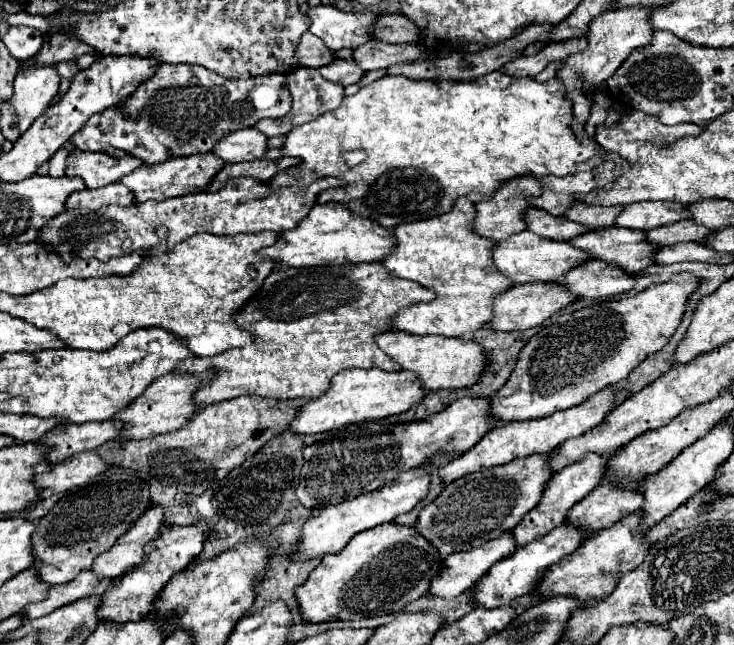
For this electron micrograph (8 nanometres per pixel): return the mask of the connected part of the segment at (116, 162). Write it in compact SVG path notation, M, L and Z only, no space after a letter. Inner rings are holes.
M72 150L66 158L66 176L82 178L86 188L100 188L118 182L124 174L130 174L138 166L142 166L142 162L134 156L112 158L104 152Z

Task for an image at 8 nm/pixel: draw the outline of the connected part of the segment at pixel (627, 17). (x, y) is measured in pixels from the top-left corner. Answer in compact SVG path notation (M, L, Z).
M624 8L624 10L612 10L612 12L604 12L598 18L594 18L588 26L586 32L586 40L588 46L578 52L568 56L562 66L558 68L558 76L566 86L566 98L572 102L572 112L574 114L590 114L592 108L592 100L588 98L588 94L584 92L584 86L590 86L590 92L594 92L594 84L596 82L604 82L606 78L610 78L618 66L628 58L628 54L636 48L646 46L652 40L652 28L648 24L648 16L654 8Z

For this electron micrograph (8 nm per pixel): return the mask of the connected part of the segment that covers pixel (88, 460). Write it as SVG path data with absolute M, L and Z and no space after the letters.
M80 452L72 458L58 462L50 472L38 474L34 478L34 486L38 490L52 490L52 492L66 492L74 486L86 484L96 474L104 472L106 464L92 452Z

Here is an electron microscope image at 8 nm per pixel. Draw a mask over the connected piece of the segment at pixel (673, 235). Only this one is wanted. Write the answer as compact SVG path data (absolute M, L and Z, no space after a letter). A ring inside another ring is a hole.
M684 220L684 222L676 222L676 224L668 224L668 226L658 226L656 230L648 230L644 232L648 242L658 244L658 246L666 246L666 244L676 244L676 242L700 242L704 238L704 234L710 234L708 228L700 228L698 224Z

